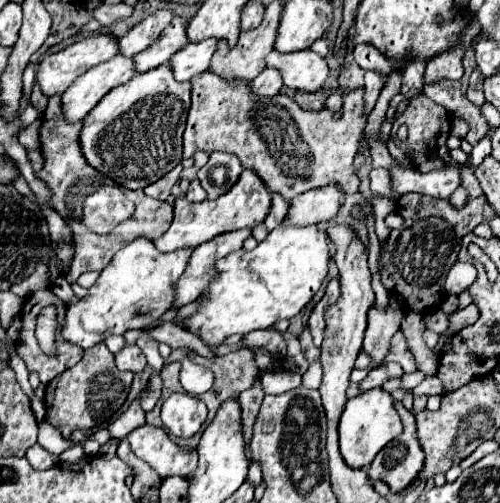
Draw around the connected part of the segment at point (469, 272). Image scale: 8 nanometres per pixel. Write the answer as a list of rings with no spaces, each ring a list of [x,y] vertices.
[[[456,263],[446,277],[446,293],[460,295],[476,281],[476,267],[472,263]]]

